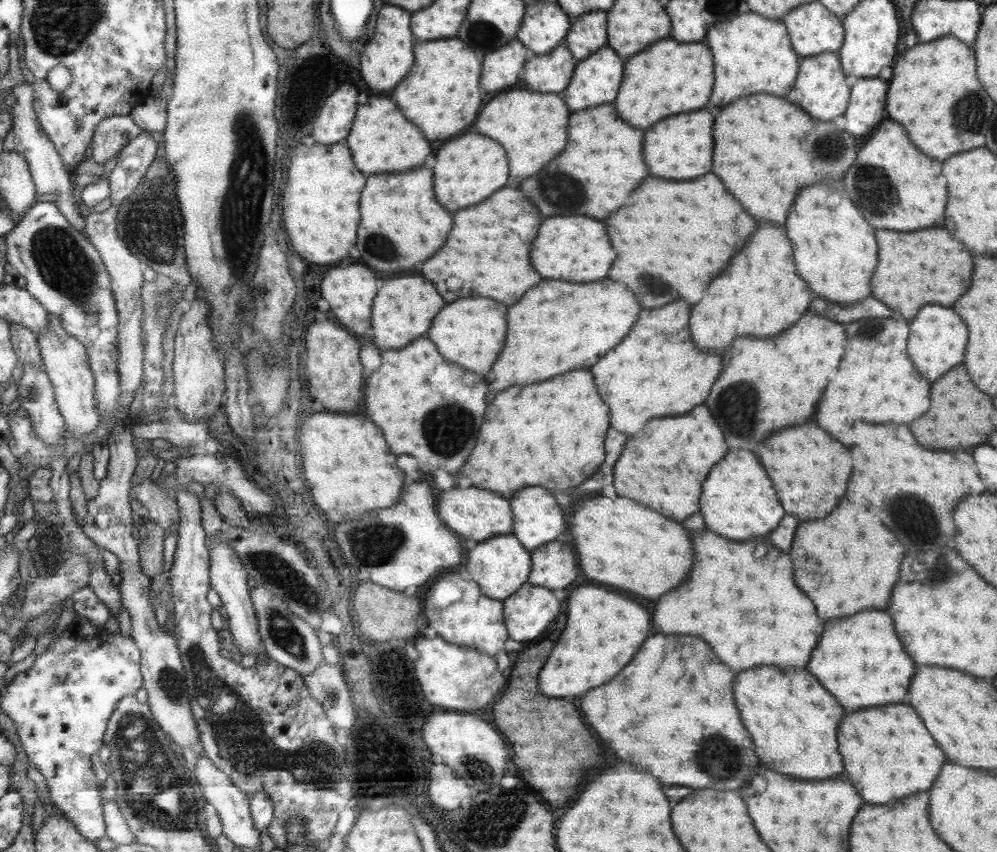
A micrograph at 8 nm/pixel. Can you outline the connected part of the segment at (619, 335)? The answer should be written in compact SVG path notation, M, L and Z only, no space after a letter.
M608 278L590 284L540 282L540 286L524 294L524 302L518 302L512 314L508 314L508 318L512 318L508 346L503 346L504 354L499 355L491 372L485 374L488 390L493 390L495 395L510 384L531 385L576 368L594 366L630 332L638 312L638 300L622 282L612 282Z

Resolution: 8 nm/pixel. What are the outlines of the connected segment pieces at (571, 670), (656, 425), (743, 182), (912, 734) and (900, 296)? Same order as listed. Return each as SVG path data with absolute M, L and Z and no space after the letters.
M596 586L576 588L568 598L566 614L568 624L560 646L552 650L552 658L540 674L540 686L552 698L582 696L590 688L610 682L650 636L650 614L640 604Z
M696 406L692 414L656 418L640 438L628 438L620 460L614 466L614 486L620 496L644 502L668 518L686 520L700 510L702 482L710 468L724 458L728 444L706 406Z
M766 93L752 94L738 98L732 106L726 106L716 114L716 170L712 172L724 178L724 186L728 186L728 190L732 190L732 194L736 194L736 198L740 198L740 202L756 214L756 218L782 226L796 192L824 178L842 178L844 172L856 162L860 144L860 139L838 130L833 121L820 122L784 98Z
M906 704L844 714L844 726L840 726L840 754L844 754L844 762L848 762L848 778L860 786L864 802L870 804L888 804L912 792L928 790L946 762L944 752L920 716Z
M876 230L880 234L880 270L872 278L872 296L904 318L916 316L924 304L952 306L970 288L972 256L946 230L920 230L912 234Z

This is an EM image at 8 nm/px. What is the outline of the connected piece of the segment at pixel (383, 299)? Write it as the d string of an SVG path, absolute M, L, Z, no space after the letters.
M406 276L406 278L388 280L380 288L380 298L376 298L376 318L371 319L374 344L382 350L403 349L415 341L418 336L427 334L426 330L430 328L430 322L438 314L440 308L444 308L444 300L436 292L430 280L422 276Z

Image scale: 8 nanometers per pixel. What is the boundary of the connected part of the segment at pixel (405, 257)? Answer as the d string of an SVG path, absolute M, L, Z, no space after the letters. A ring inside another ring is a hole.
M418 166L416 170L410 169L403 173L371 174L368 180L372 182L364 186L364 202L360 202L360 206L364 206L364 222L360 222L360 242L356 244L362 260L380 272L402 274L414 268L414 264L432 258L452 230L452 214L436 202L432 170L428 166Z

